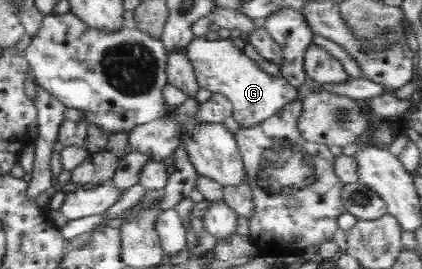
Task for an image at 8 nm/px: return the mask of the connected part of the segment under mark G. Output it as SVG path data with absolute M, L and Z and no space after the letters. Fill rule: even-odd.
M195 36L194 40L189 42L186 54L194 66L202 89L212 94L222 94L233 103L233 118L240 128L266 121L268 116L273 117L284 105L295 100L296 91L289 83L284 82L284 78L262 72L247 54L244 54L244 49L238 48L232 39L207 40Z

